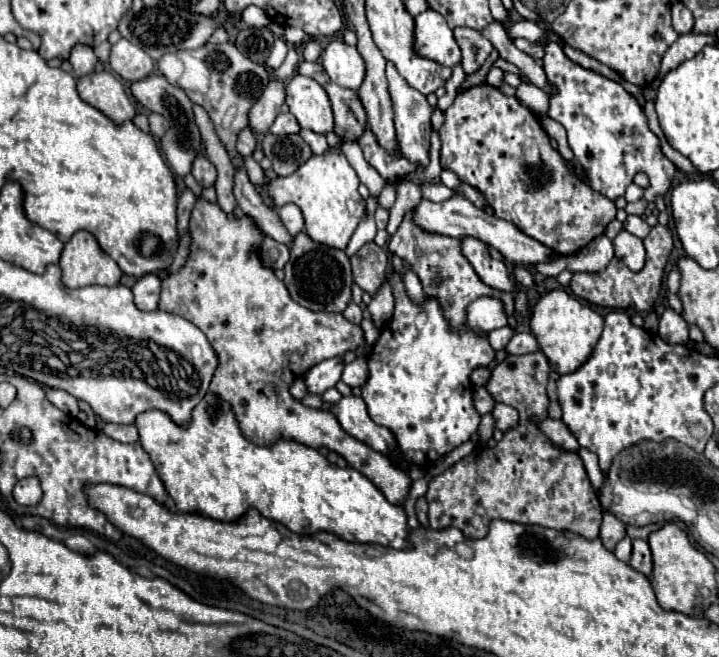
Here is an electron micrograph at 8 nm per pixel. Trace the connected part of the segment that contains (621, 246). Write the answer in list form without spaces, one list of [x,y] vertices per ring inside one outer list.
[[[626,230],[618,232],[618,236],[614,238],[614,250],[616,250],[616,258],[620,258],[632,272],[640,272],[644,268],[644,248],[642,248],[642,240]]]

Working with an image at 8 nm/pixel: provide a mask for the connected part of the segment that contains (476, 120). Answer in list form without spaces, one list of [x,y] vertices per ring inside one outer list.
[[[480,84],[458,94],[454,104],[444,112],[444,124],[438,134],[442,140],[442,168],[454,170],[462,182],[478,188],[498,218],[512,222],[524,234],[548,246],[556,256],[576,254],[616,218],[614,202],[572,174],[564,158],[552,148],[540,120],[514,96],[504,96],[494,86]]]

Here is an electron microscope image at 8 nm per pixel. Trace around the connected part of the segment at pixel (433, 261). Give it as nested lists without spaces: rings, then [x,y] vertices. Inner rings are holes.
[[[412,210],[406,212],[402,224],[398,226],[398,232],[390,238],[388,248],[398,258],[408,260],[412,270],[418,274],[418,278],[420,278],[420,282],[424,286],[424,292],[430,292],[430,296],[438,296],[438,300],[442,300],[442,308],[446,308],[446,316],[450,316],[450,320],[454,320],[454,324],[458,324],[458,328],[462,326],[462,320],[466,316],[466,306],[470,302],[474,302],[476,298],[480,298],[480,296],[498,298],[504,304],[506,316],[514,316],[514,300],[512,300],[512,296],[482,284],[482,280],[478,278],[474,268],[470,266],[470,262],[462,254],[462,244],[456,238],[424,232],[422,228],[418,228],[412,222],[412,218],[414,218],[414,212]]]

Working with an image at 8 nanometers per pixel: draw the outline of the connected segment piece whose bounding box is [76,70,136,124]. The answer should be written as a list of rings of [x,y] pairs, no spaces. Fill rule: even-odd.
[[[108,70],[92,72],[76,80],[76,90],[84,102],[102,110],[110,120],[122,124],[124,120],[132,120],[136,114],[134,104],[130,104],[124,86],[118,76]]]

